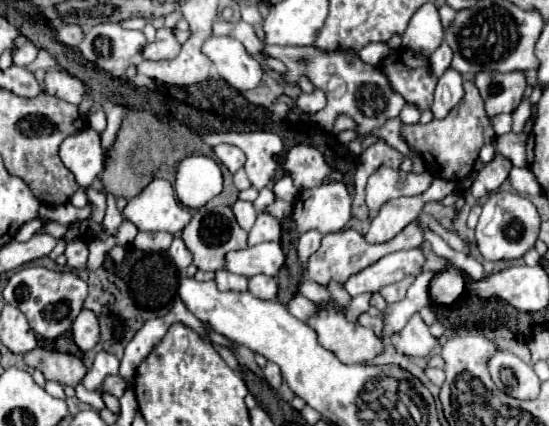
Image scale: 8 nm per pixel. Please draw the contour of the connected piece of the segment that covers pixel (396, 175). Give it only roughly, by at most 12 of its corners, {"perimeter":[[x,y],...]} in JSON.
{"perimeter":[[390,167],[374,171],[366,185],[366,205],[418,195],[432,173],[404,173]]}

